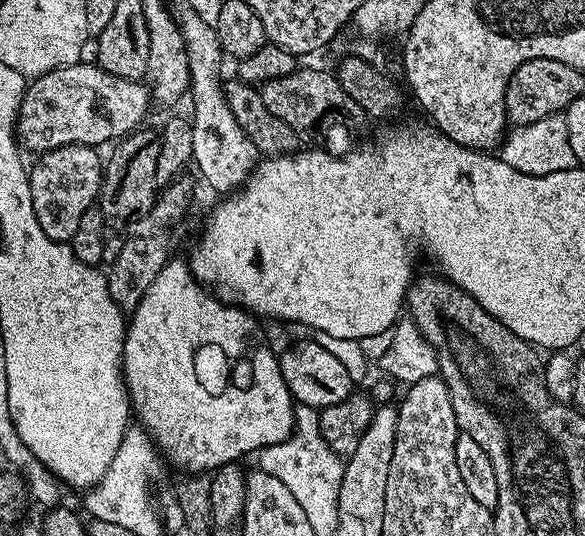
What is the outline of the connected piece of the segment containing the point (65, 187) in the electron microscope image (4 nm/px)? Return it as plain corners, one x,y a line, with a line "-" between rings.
67,144
61,148
53,147
46,152
48,153
36,165
31,165
28,177
34,214
38,218
38,226
43,235
49,236
51,240
68,242
71,241
74,230
78,230
82,214
86,214
86,210
97,203
102,179
102,160
96,157
97,149
86,144

